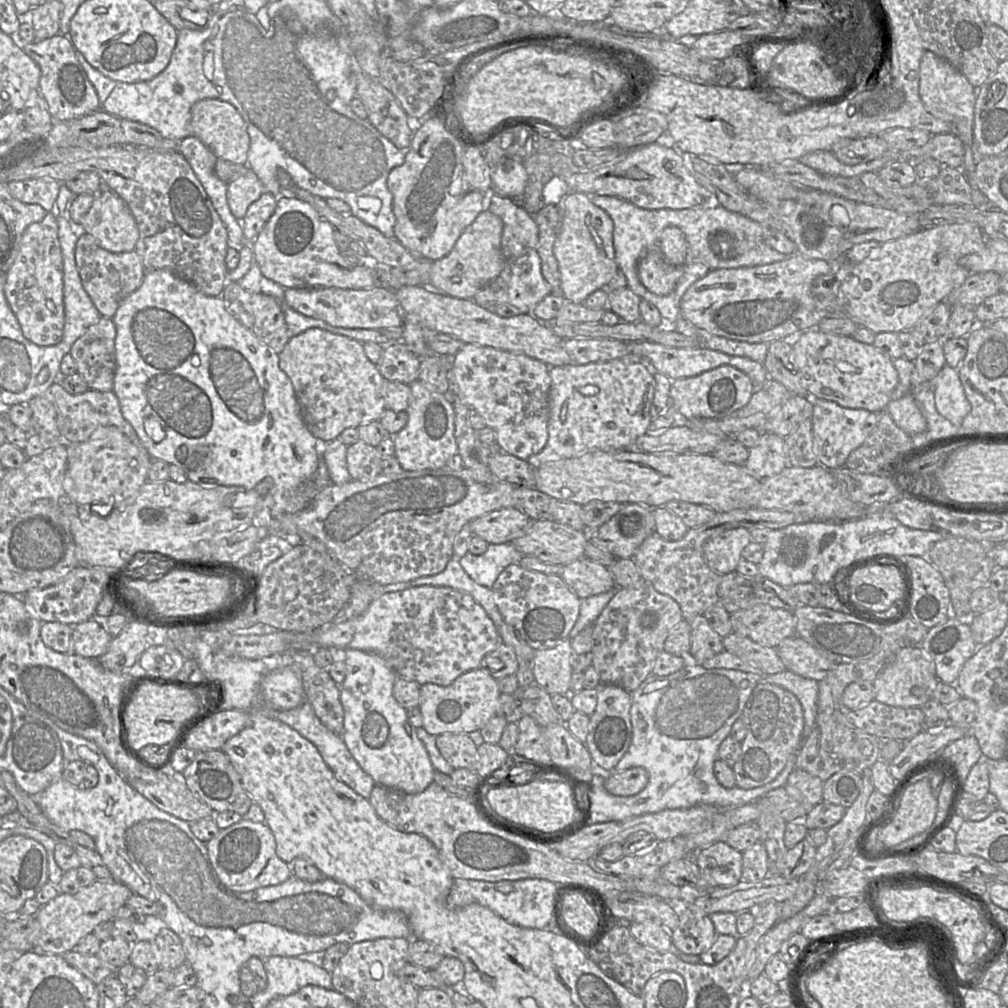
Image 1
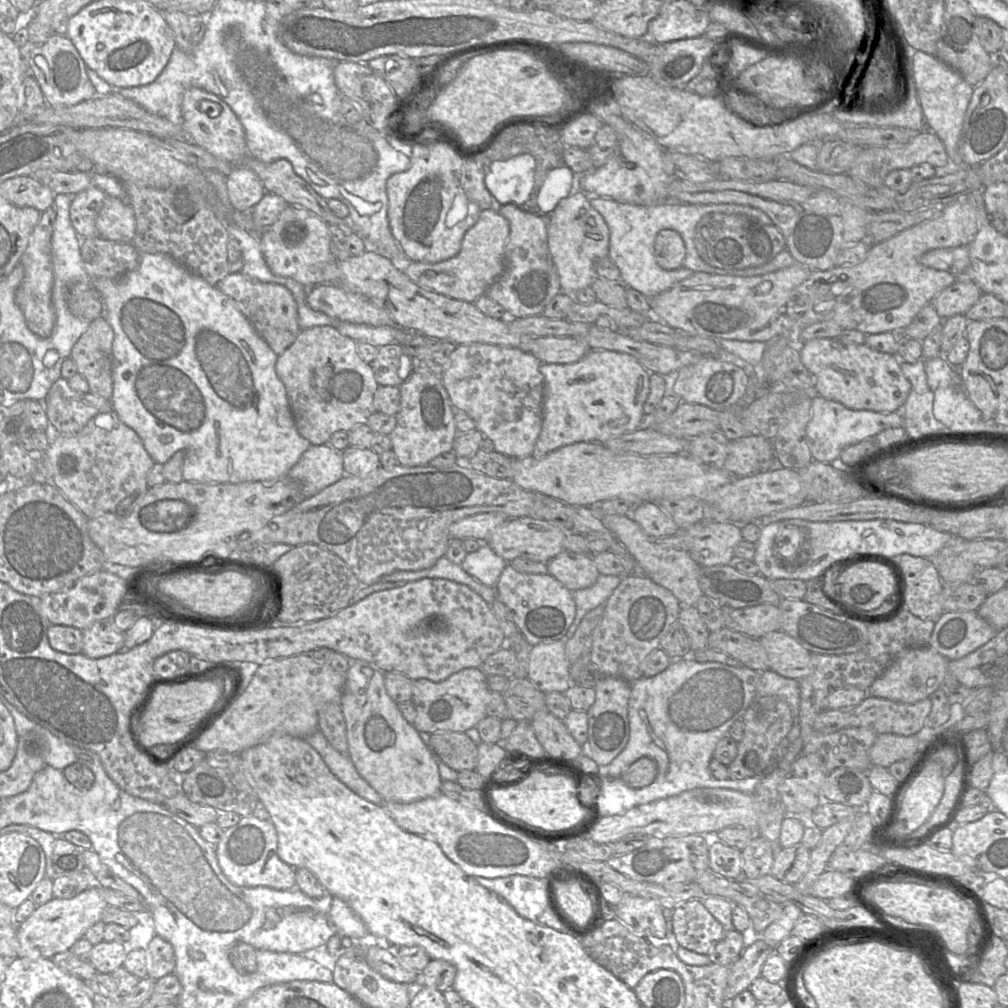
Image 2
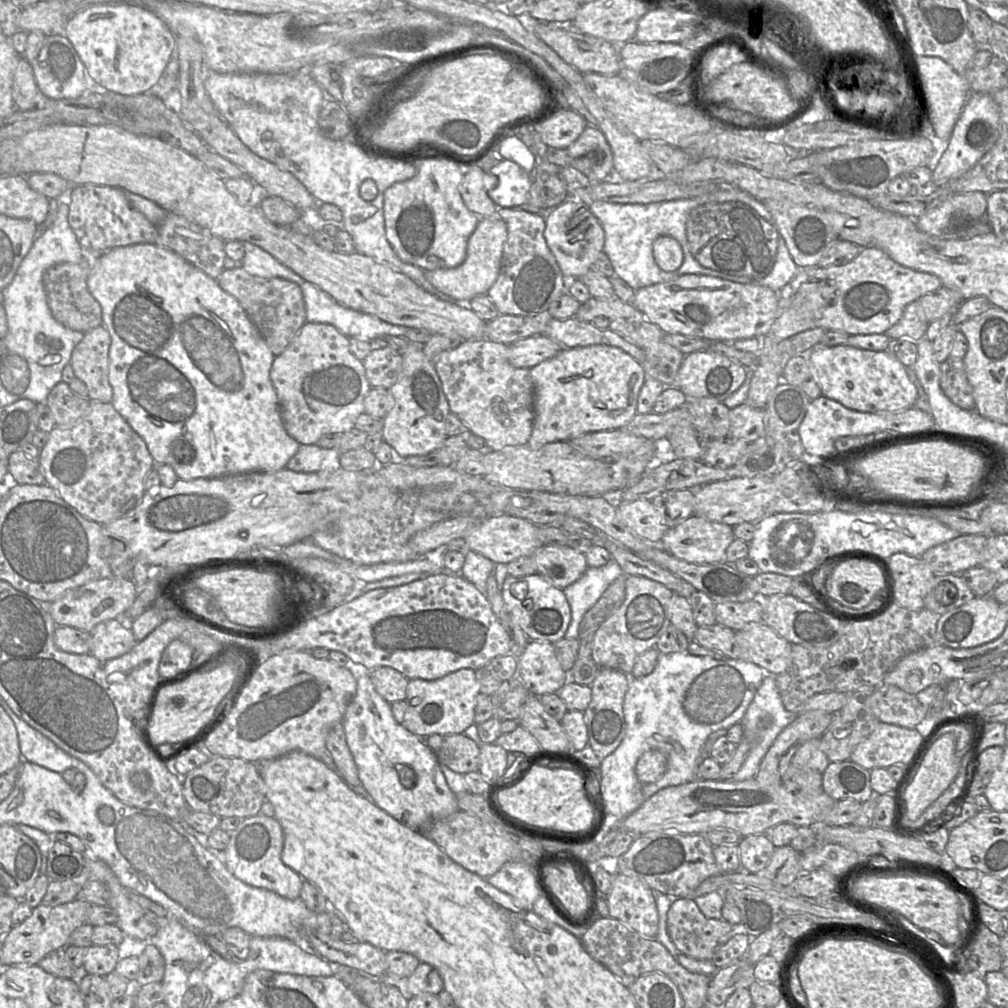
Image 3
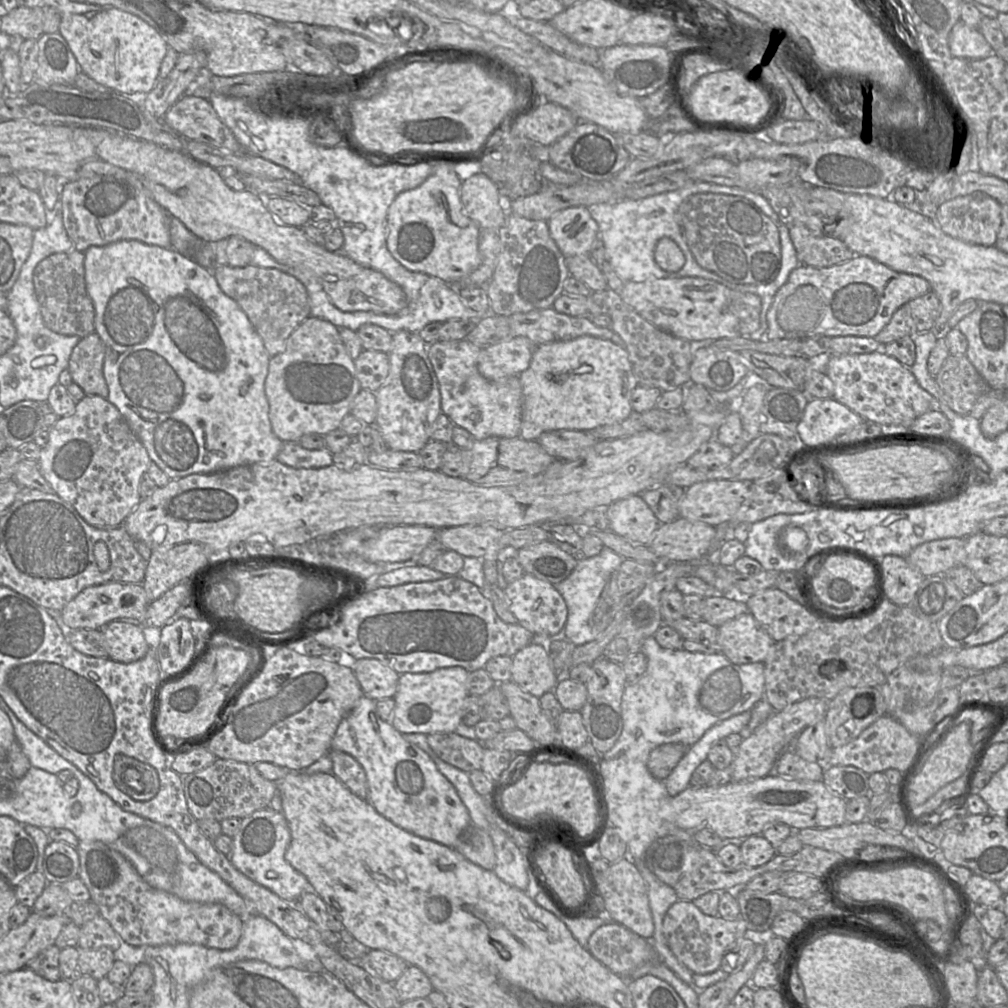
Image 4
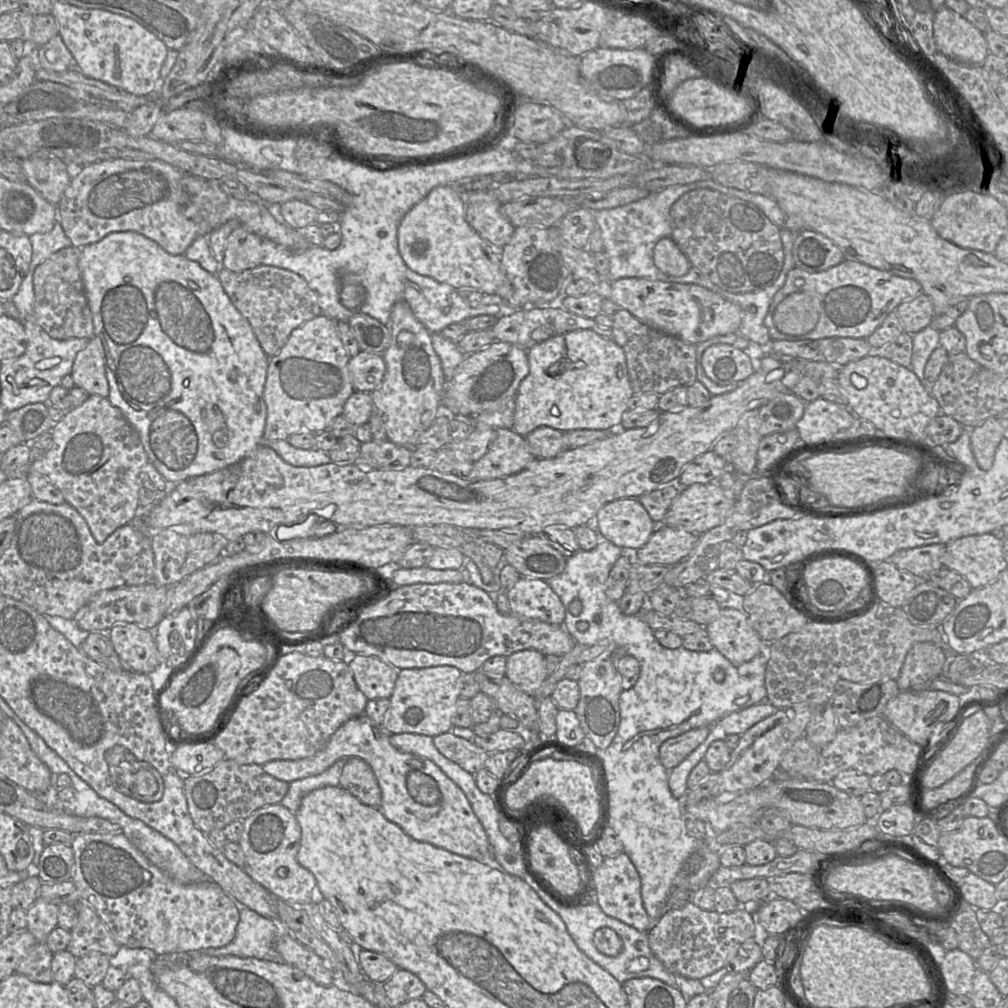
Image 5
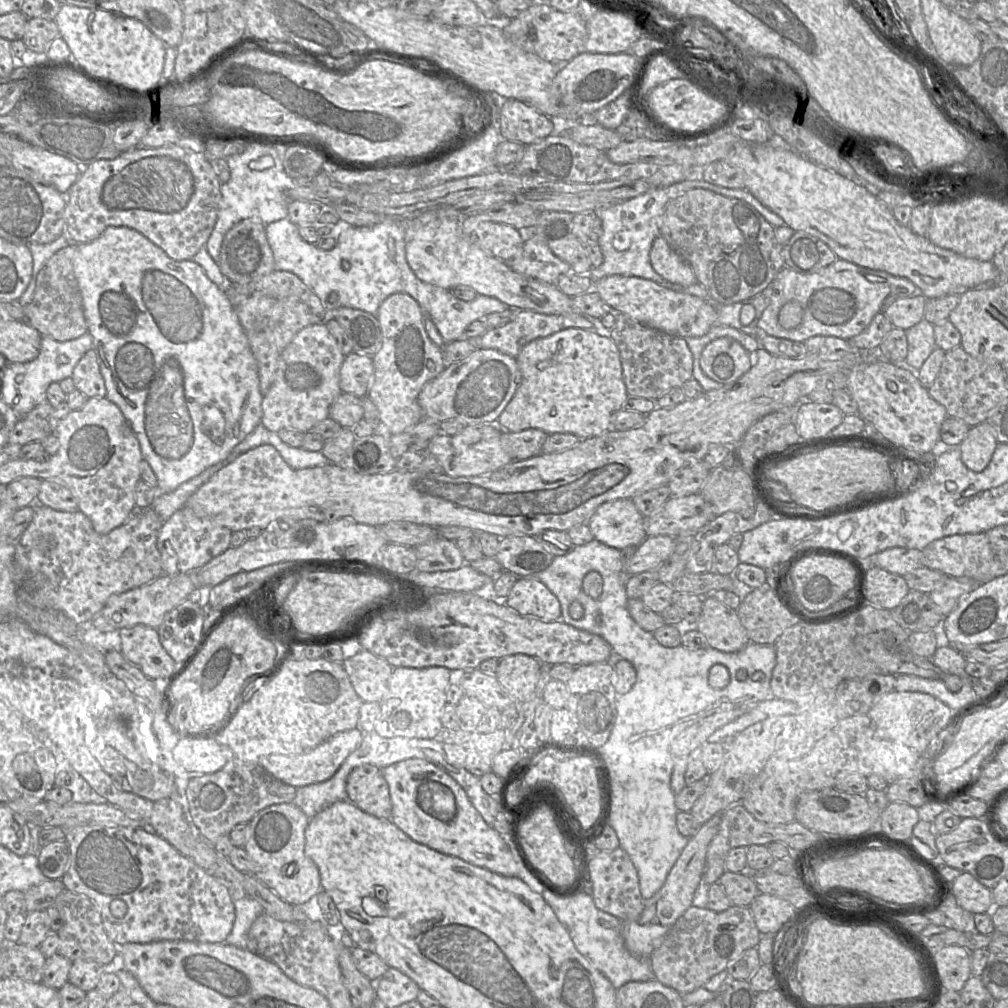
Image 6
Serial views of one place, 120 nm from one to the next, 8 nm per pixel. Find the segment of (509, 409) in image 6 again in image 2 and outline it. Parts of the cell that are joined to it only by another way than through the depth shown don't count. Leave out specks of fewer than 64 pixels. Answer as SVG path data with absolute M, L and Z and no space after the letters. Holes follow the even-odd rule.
M590 349L580 360L569 364L541 363L544 377L544 400L541 432L531 454L541 459L548 453L577 442L597 442L633 432L646 423L643 405L650 392L650 373L627 353Z

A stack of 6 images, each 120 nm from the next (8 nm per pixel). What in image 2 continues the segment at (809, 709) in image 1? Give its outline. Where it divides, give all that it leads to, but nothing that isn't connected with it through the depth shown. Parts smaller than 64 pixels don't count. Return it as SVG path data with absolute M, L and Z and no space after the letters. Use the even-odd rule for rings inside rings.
M772 670L762 672L756 688L756 697L764 696L777 696L788 704L793 719L793 728L794 720L799 720L800 688L798 680L785 678Z

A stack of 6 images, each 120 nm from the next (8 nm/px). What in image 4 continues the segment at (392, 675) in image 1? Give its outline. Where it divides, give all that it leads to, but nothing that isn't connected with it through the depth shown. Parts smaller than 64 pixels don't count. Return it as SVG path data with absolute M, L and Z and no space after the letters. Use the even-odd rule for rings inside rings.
M363 695L359 699L356 706L342 719L342 721L338 725L336 733L331 741L331 750L342 751L350 754L363 767L368 783L367 800L374 806L379 814L390 820L395 825L421 838L429 839L439 844L455 848L458 844L458 839L460 838L460 836L471 827L471 818L468 809L462 802L453 784L438 770L434 760L430 757L430 755L428 755L418 746L408 742L403 737L403 734L396 730L391 723L382 720L378 716L376 711L376 701L377 700L373 700L366 695Z

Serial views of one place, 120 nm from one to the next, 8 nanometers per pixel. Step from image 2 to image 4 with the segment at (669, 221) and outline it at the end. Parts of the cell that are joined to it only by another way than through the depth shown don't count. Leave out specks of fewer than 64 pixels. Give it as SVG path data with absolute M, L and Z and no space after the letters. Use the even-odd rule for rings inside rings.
M695 182L692 185L687 185L674 191L641 199L620 199L619 201L593 204L588 207L588 210L591 217L598 224L599 237L602 239L606 251L606 261L611 264L616 274L624 283L628 281L643 282L649 278L700 277L713 280L727 287L725 285L727 280L699 266L677 222L677 211L681 203L688 197L698 193L742 196L755 203L777 226L783 224L769 202L762 195L739 187L729 187L710 182ZM662 237L671 238L685 256L685 264L678 272L664 271L654 259L656 243Z

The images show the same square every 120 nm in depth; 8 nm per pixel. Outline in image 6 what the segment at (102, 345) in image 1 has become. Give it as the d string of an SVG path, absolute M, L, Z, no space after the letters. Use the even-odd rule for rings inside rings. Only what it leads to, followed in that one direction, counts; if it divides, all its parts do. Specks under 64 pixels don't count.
M94 349L87 351L76 364L71 376L75 388L87 398L103 398L106 388Z

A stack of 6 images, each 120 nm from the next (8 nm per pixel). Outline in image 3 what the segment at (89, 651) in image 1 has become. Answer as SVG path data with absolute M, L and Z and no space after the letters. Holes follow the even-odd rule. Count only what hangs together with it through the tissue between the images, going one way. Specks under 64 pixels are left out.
M117 619L97 624L91 635L90 654L99 660L118 658L129 652L137 643L131 629L127 629Z

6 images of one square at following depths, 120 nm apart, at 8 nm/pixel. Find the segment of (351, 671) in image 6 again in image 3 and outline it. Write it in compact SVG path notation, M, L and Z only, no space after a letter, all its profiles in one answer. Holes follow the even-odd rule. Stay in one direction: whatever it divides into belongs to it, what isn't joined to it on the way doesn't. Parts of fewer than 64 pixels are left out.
M391 667L370 670L376 691L389 703L406 699L409 679Z

